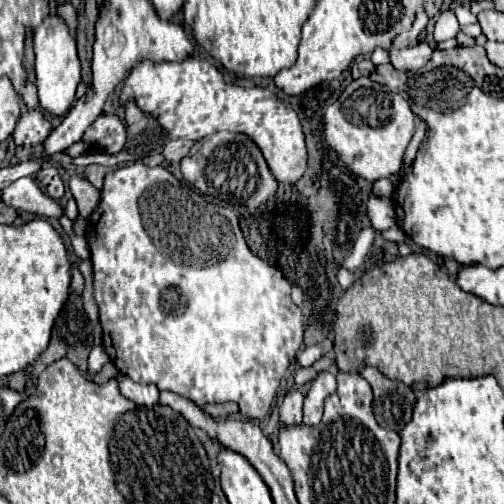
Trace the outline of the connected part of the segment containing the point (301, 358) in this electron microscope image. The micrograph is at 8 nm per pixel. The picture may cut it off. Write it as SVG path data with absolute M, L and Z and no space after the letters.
M323 340L321 344L315 344L315 346L307 346L299 356L297 356L297 364L299 366L311 366L321 354L327 354L331 350L331 340Z

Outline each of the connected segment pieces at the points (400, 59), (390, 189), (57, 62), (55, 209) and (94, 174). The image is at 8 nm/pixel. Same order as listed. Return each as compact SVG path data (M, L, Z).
M419 42L417 46L409 46L409 48L393 48L389 50L389 62L399 72L413 72L427 64L431 52L433 52L431 46L423 42Z
M381 178L373 184L373 194L381 194L381 196L393 196L395 194L395 186L389 182L389 178Z
M49 16L35 32L35 74L39 88L39 104L45 116L63 118L75 104L75 90L81 82L81 66L75 40L69 36L67 22L59 16Z
M19 178L3 190L5 204L45 218L59 218L63 214L57 200L49 198L35 178Z
M89 164L89 166L85 168L85 178L99 190L99 188L103 186L103 178L105 178L107 172L111 172L111 168L101 166L101 164Z

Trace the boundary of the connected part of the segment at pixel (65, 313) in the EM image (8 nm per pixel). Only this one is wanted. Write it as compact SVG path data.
M69 292L69 298L59 312L53 332L51 332L51 344L41 354L41 360L45 364L51 364L59 358L69 358L87 378L87 356L93 348L93 342L89 342L89 320L83 312L81 298L75 292Z

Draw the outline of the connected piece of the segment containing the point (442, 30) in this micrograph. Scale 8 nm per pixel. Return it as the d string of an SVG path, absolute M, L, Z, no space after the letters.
M443 12L437 22L435 22L435 40L449 40L449 38L455 38L459 32L459 24L457 24L457 18L453 16L453 12Z

